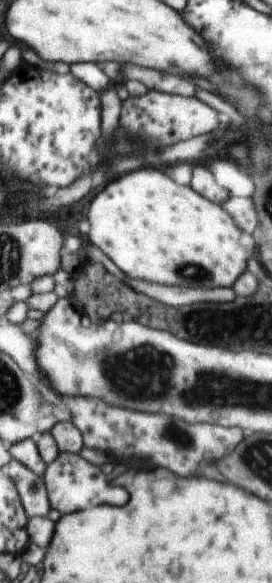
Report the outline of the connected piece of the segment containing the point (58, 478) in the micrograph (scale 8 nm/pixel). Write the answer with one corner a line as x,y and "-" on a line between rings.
60,452
56,461
46,466
42,478
50,508
63,516
87,510
91,506
99,505
99,502
109,502
111,488
105,477
99,467
89,464
77,453

